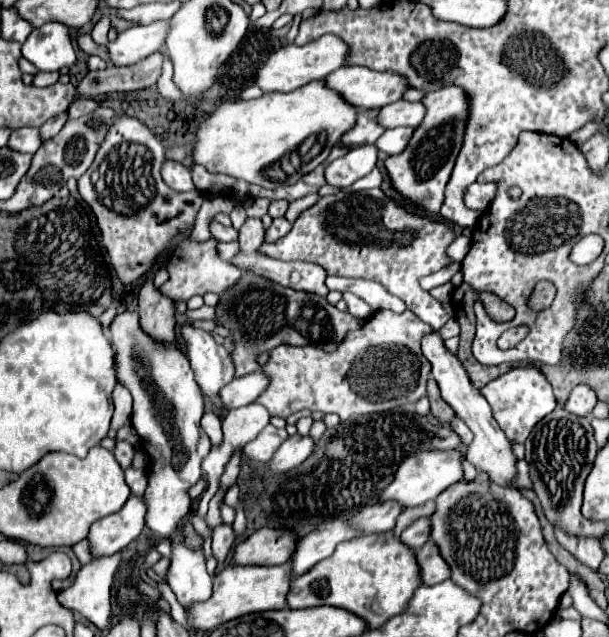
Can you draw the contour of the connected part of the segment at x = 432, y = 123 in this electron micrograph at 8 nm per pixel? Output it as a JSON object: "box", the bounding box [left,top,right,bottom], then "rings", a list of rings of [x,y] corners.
{"box":[384,85,468,217],"rings":[[[448,85],[438,91],[426,93],[422,97],[422,105],[426,107],[426,115],[422,123],[414,129],[414,135],[402,151],[402,155],[392,155],[384,161],[386,173],[390,177],[392,189],[400,193],[414,209],[434,217],[438,215],[442,201],[444,201],[444,189],[450,179],[456,155],[462,147],[464,127],[468,119],[468,101],[460,87]]]}

